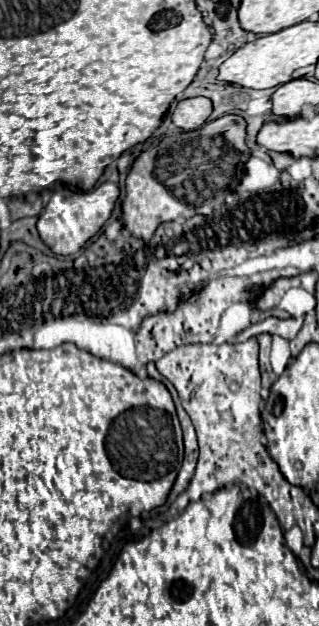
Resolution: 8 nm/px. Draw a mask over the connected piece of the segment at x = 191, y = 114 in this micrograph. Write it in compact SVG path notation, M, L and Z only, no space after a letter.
M203 96L195 98L185 98L177 104L173 112L173 124L183 128L183 130L197 130L205 124L205 120L211 114L211 100Z

